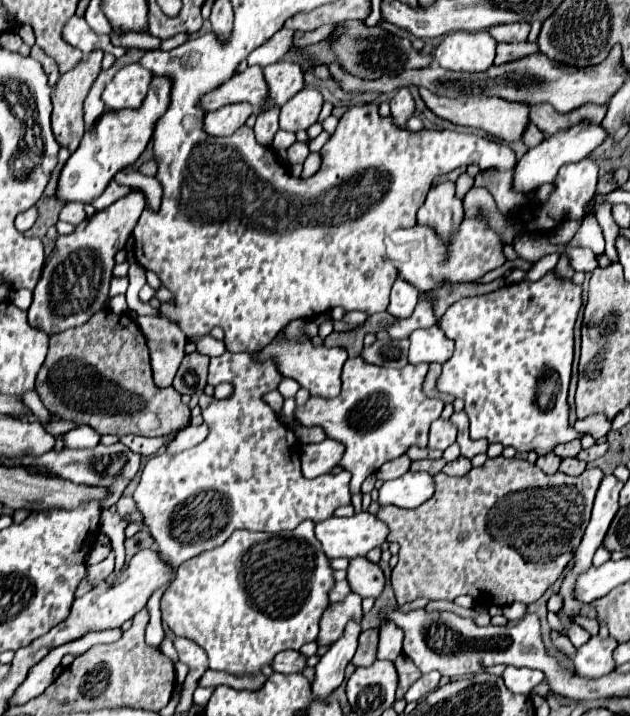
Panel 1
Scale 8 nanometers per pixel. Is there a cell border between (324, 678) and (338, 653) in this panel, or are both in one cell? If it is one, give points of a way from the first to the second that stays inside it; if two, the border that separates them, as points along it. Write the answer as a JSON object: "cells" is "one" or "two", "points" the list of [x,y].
{"cells":"one","points":[[329,664]]}

